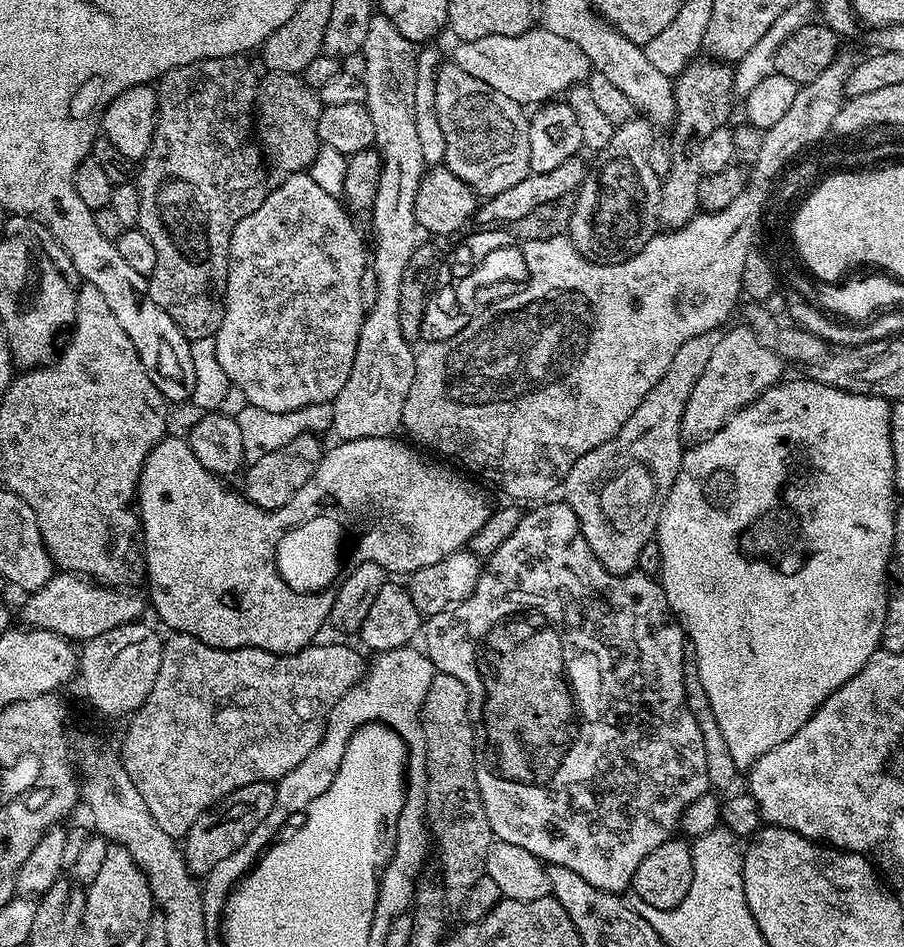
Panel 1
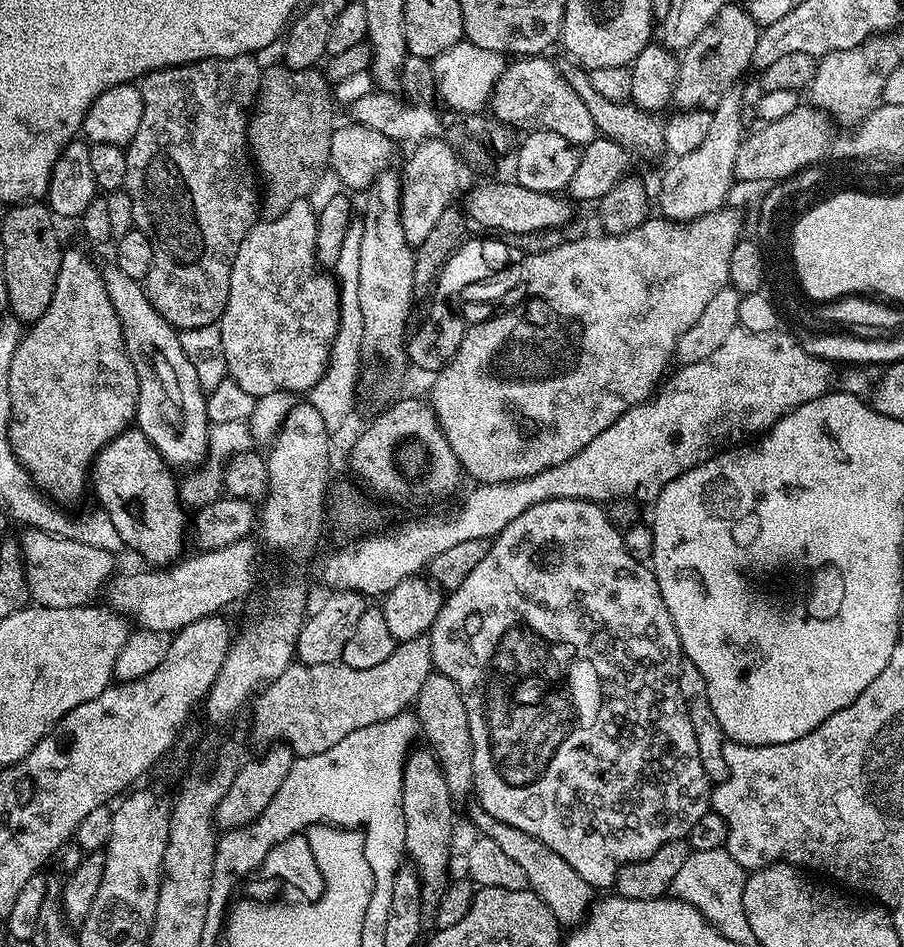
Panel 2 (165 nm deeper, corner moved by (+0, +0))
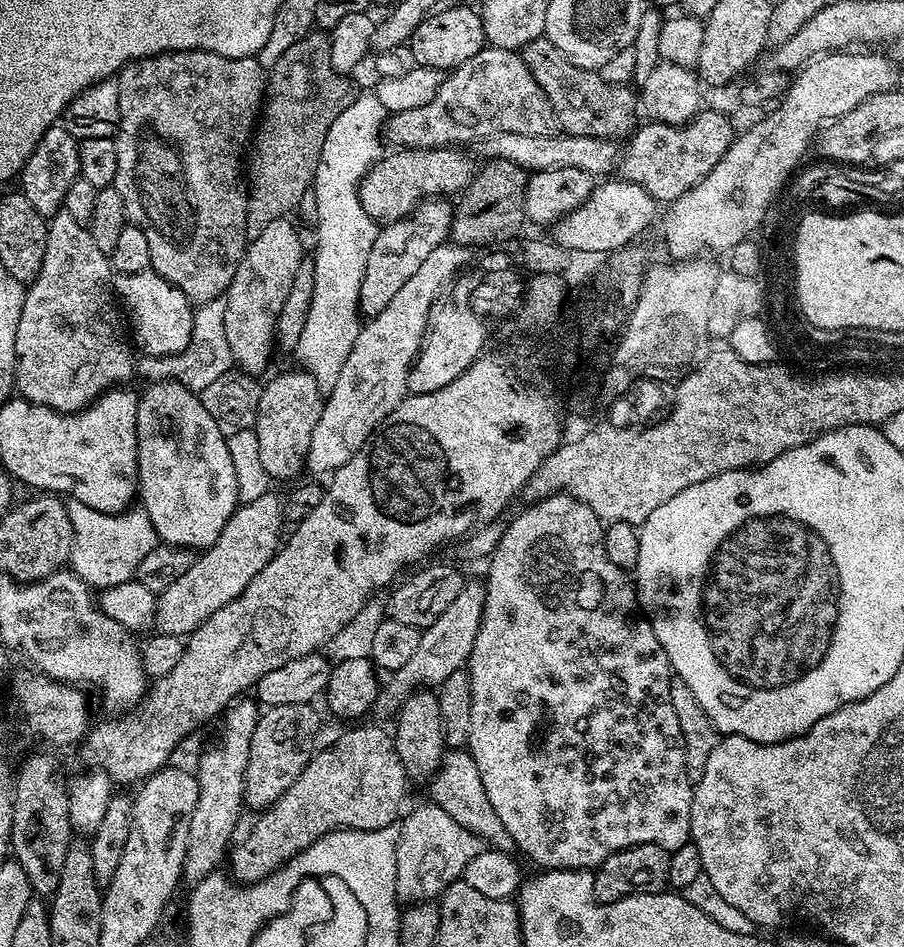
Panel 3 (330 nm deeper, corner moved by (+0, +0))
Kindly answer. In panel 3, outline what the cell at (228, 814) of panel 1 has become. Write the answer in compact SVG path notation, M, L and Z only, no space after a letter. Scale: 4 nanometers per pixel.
M274 704L267 710L261 711L260 720L254 730L254 738L250 738L250 758L246 762L244 803L249 809L251 807L260 808L259 810L271 808L274 802L278 802L278 798L282 798L282 794L286 794L286 790L290 790L290 786L294 786L302 770L306 770L317 747L316 731L320 728L320 716L314 709L312 704Z

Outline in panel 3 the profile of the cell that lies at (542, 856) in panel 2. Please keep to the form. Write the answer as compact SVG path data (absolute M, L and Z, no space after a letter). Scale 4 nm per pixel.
M464 748L445 751L444 759L441 760L439 768L432 776L430 787L432 787L431 803L438 805L442 810L446 810L446 814L450 814L450 818L454 818L454 822L458 822L460 826L466 826L468 830L478 834L481 840L487 842L493 849L506 853L513 851L514 845L510 834L506 830L506 826L502 826L502 818L498 818L498 810L494 810L494 806L490 806L486 786L482 786L482 778L478 774L478 762L474 762L471 752Z

